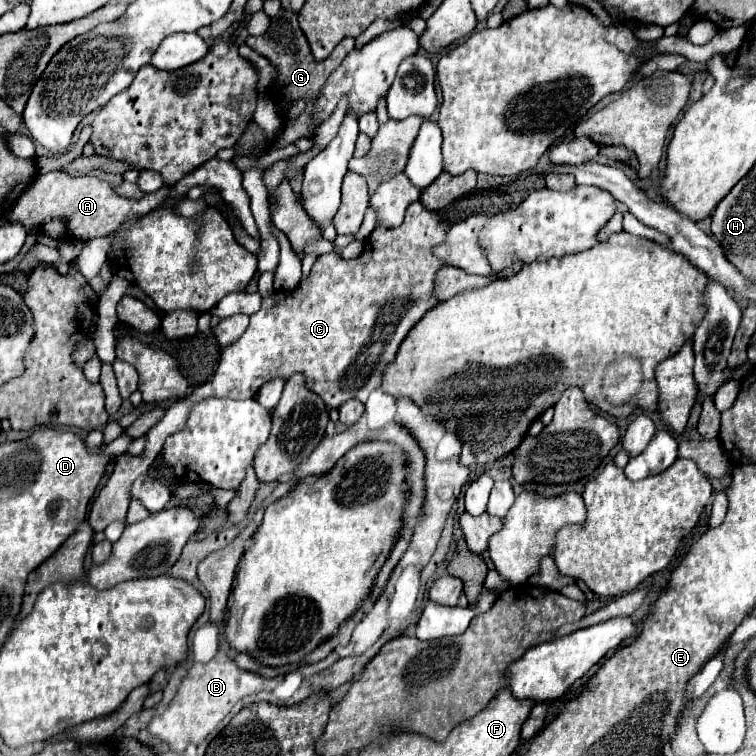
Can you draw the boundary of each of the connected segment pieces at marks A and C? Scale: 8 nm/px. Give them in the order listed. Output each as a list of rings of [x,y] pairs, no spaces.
[[[56,170],[56,172],[48,172],[48,174],[38,174],[6,216],[8,216],[8,220],[22,222],[26,226],[26,230],[40,228],[42,224],[46,224],[48,220],[52,220],[56,216],[66,216],[68,234],[72,238],[92,240],[98,236],[112,234],[120,224],[124,224],[130,218],[148,214],[150,210],[154,210],[162,202],[166,202],[168,196],[170,196],[170,186],[164,186],[152,194],[146,194],[140,200],[122,198],[122,196],[116,196],[116,192],[112,192],[108,182],[104,182],[96,176],[72,178],[72,176]]]
[[[418,200],[408,206],[400,226],[376,226],[366,238],[364,252],[358,258],[344,260],[334,252],[322,254],[300,288],[266,296],[262,308],[250,316],[246,332],[234,344],[222,348],[212,382],[198,386],[188,398],[174,402],[166,410],[162,420],[146,434],[148,442],[140,456],[132,458],[122,454],[116,458],[112,476],[90,508],[88,522],[94,532],[102,532],[114,520],[126,522],[134,480],[148,472],[164,440],[184,428],[194,402],[210,396],[234,400],[254,398],[262,384],[274,378],[288,380],[296,372],[306,376],[308,388],[316,392],[328,408],[340,408],[350,398],[366,402],[368,394],[380,386],[382,370],[394,360],[410,328],[438,304],[434,282],[446,262],[436,258],[432,250],[446,240],[448,230],[448,224],[436,212],[426,210]]]

